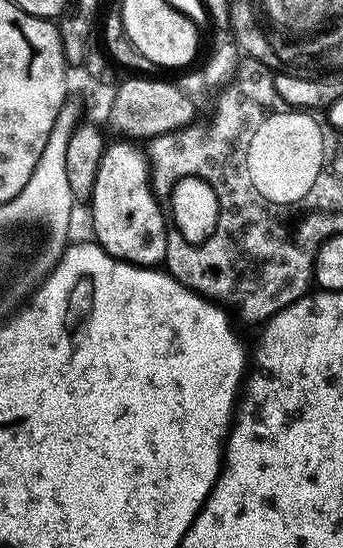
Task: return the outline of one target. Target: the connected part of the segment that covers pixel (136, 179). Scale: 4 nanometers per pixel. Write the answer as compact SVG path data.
M134 142L111 143L102 156L100 170L96 174L94 195L88 201L90 216L94 219L93 239L105 252L118 260L139 266L158 266L166 259L166 226L167 217L164 208L158 205L154 192L150 189L151 173L148 171L147 159L138 153L139 145Z

